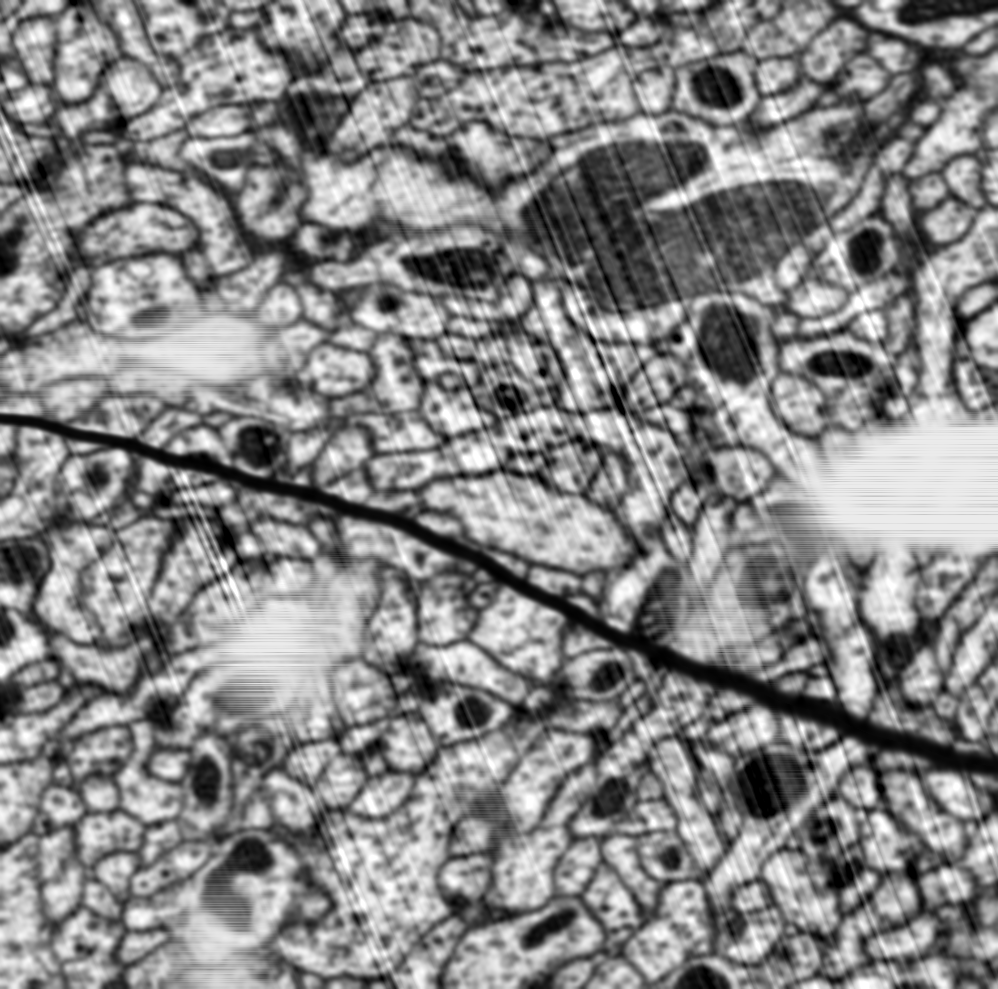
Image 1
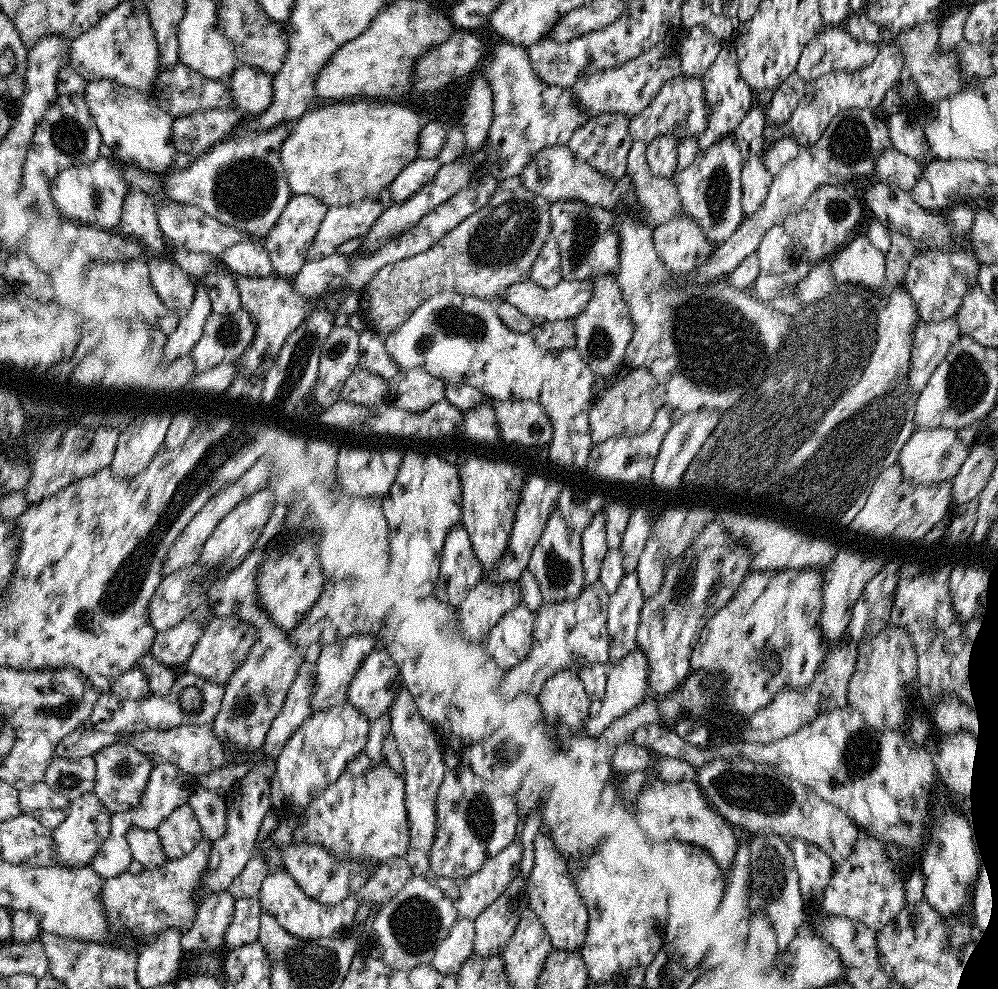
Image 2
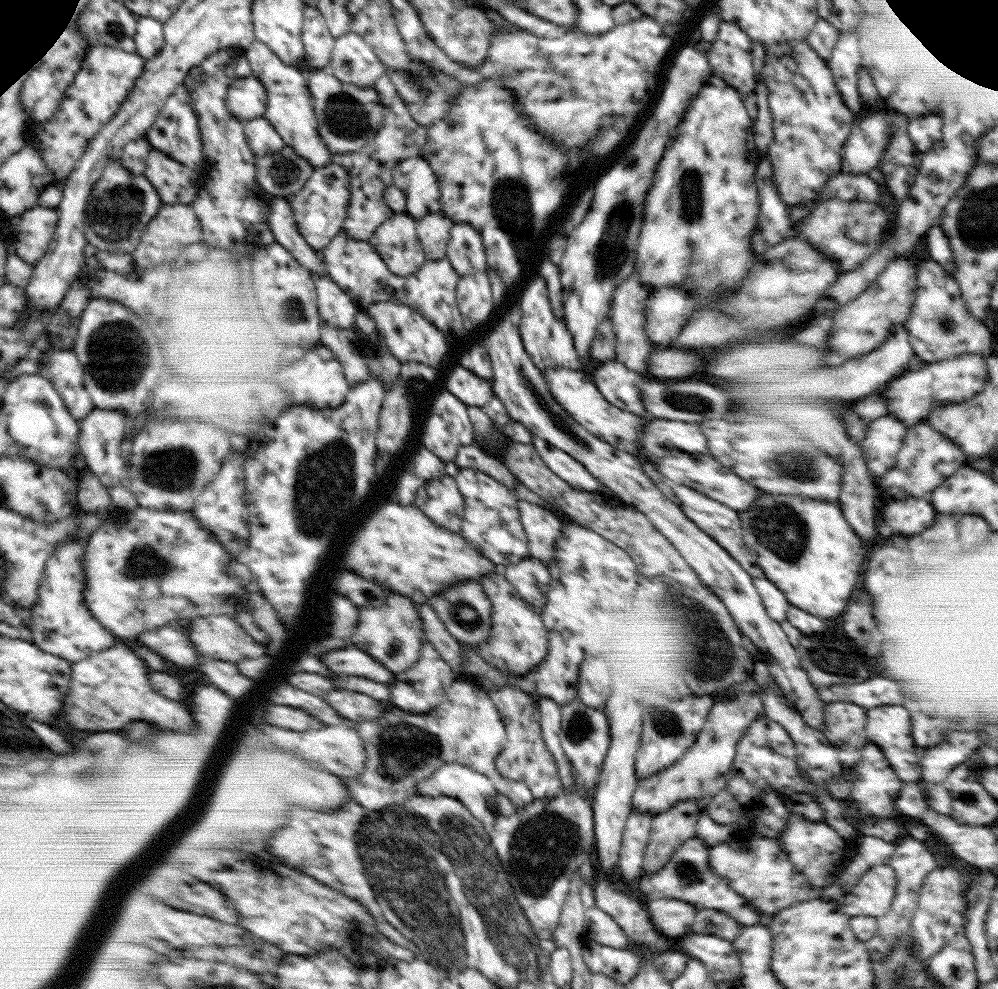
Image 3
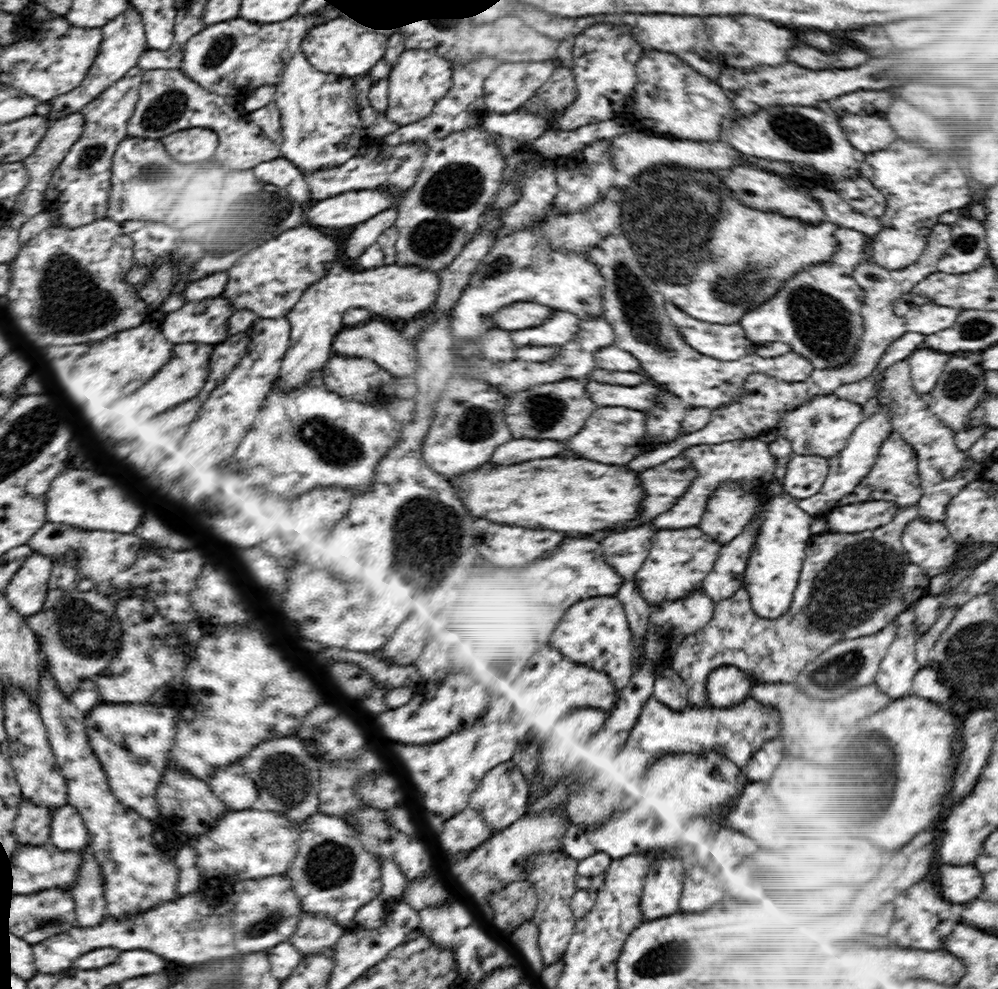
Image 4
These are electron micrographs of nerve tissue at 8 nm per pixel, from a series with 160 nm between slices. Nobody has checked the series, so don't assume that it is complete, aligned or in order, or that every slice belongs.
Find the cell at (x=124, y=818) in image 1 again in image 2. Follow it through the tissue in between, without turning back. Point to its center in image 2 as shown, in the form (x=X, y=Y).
(x=75, y=841)

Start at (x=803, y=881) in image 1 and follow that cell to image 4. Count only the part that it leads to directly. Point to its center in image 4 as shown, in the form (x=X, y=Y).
(x=991, y=963)

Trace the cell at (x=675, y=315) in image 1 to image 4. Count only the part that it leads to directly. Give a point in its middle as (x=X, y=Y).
(x=726, y=342)

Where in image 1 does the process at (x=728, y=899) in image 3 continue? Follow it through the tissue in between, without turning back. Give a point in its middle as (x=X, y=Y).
(x=855, y=376)

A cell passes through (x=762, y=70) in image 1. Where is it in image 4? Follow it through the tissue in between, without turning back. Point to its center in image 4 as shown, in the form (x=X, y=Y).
(x=864, y=134)

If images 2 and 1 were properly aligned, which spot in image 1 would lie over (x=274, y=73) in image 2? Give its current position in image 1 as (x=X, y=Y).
(x=886, y=779)

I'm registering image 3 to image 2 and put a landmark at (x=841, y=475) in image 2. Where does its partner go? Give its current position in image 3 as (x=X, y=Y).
(x=426, y=921)

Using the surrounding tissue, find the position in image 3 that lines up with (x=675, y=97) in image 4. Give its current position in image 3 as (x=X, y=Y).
(x=399, y=983)

